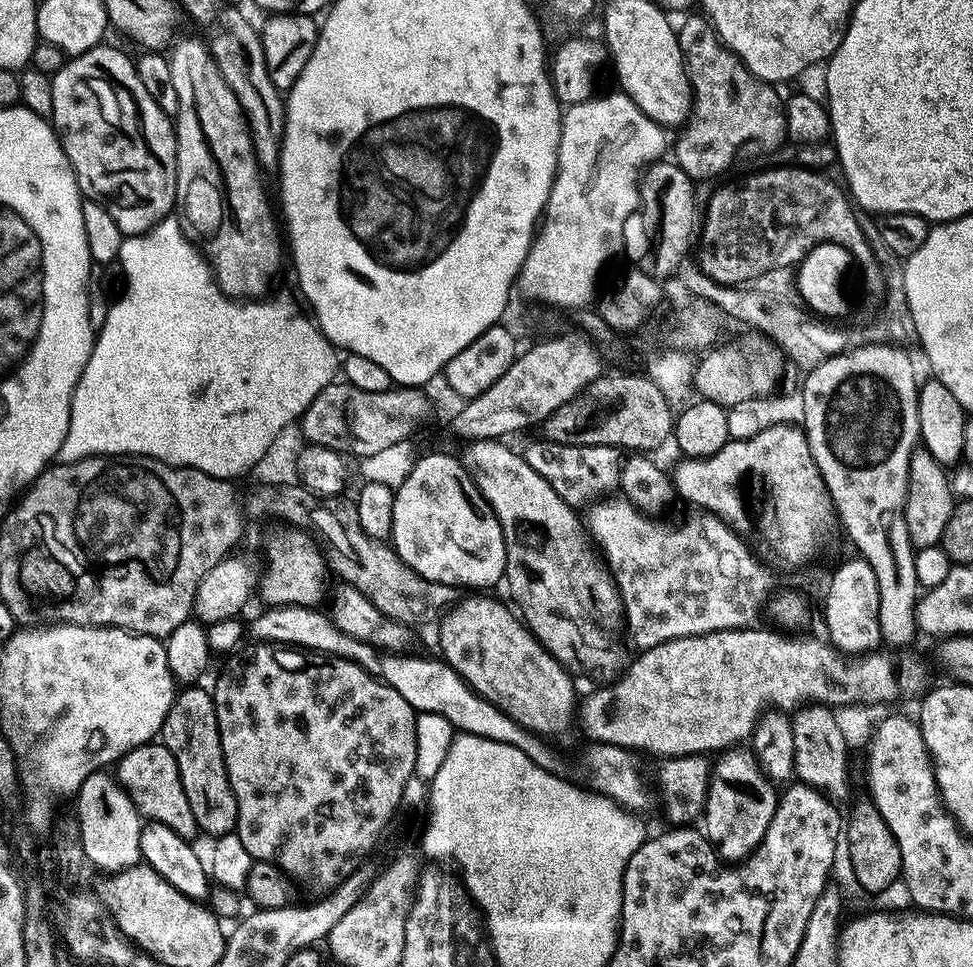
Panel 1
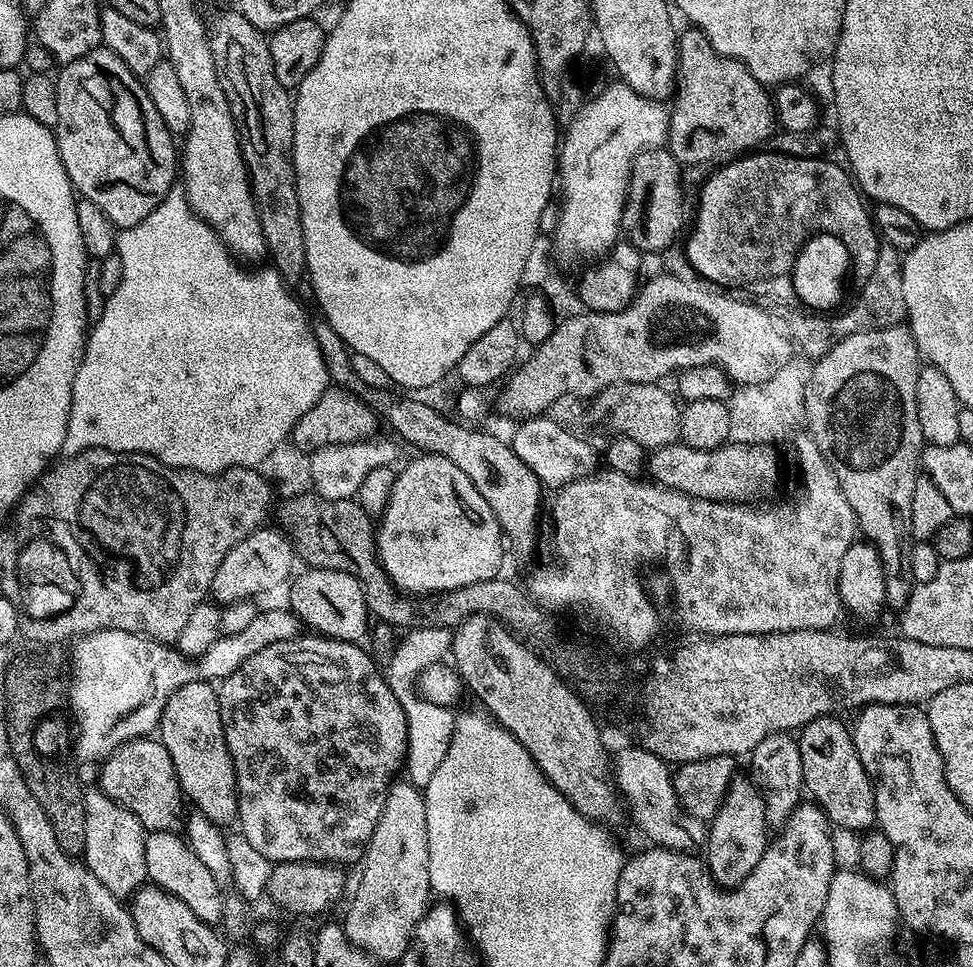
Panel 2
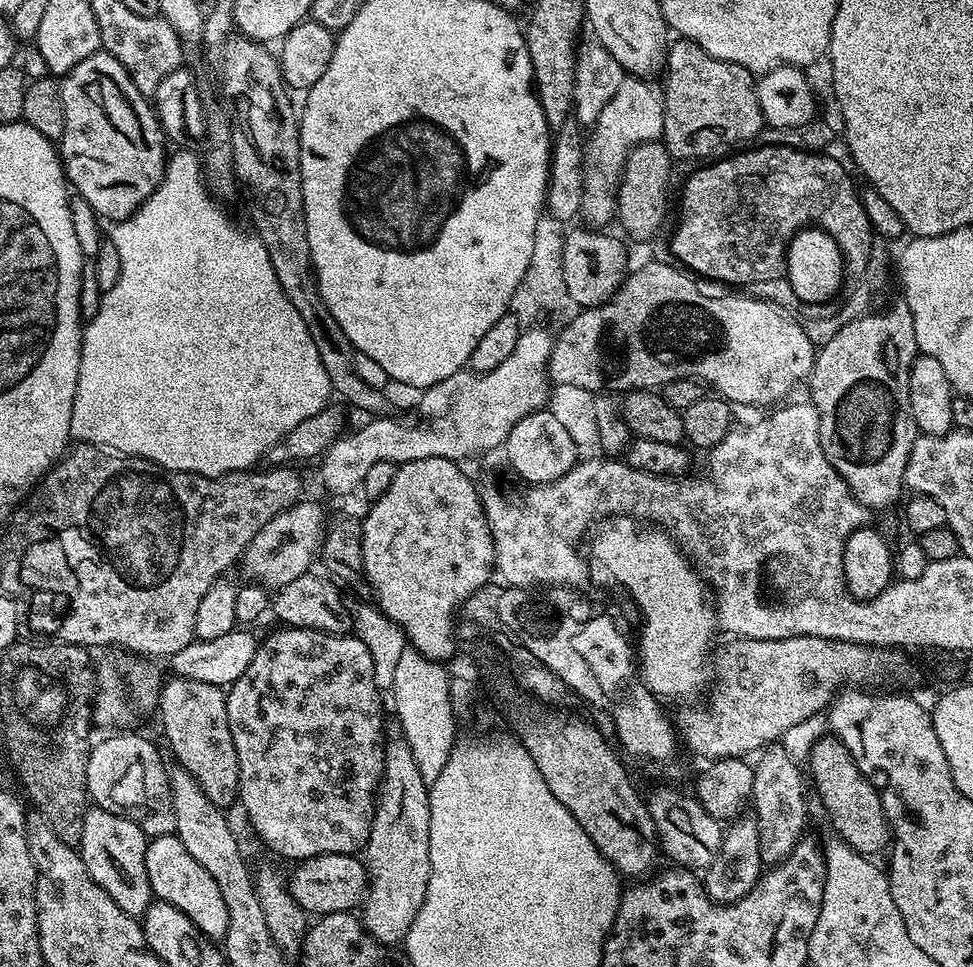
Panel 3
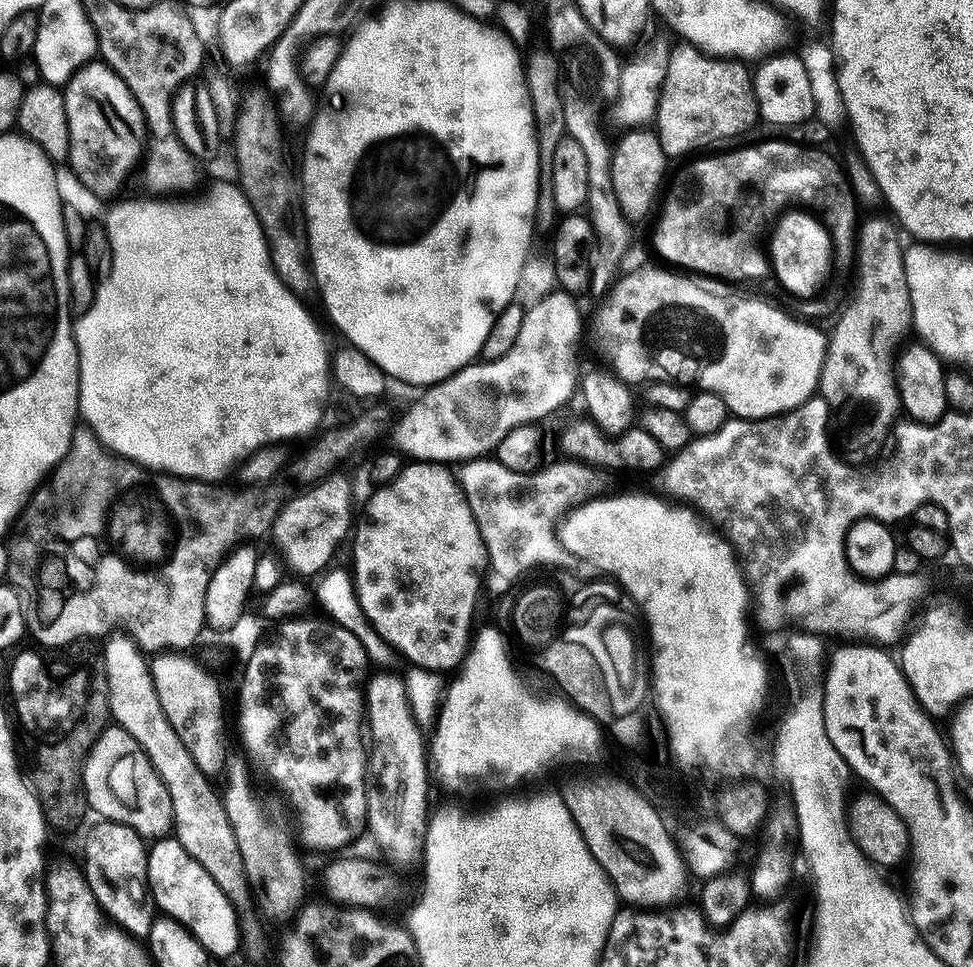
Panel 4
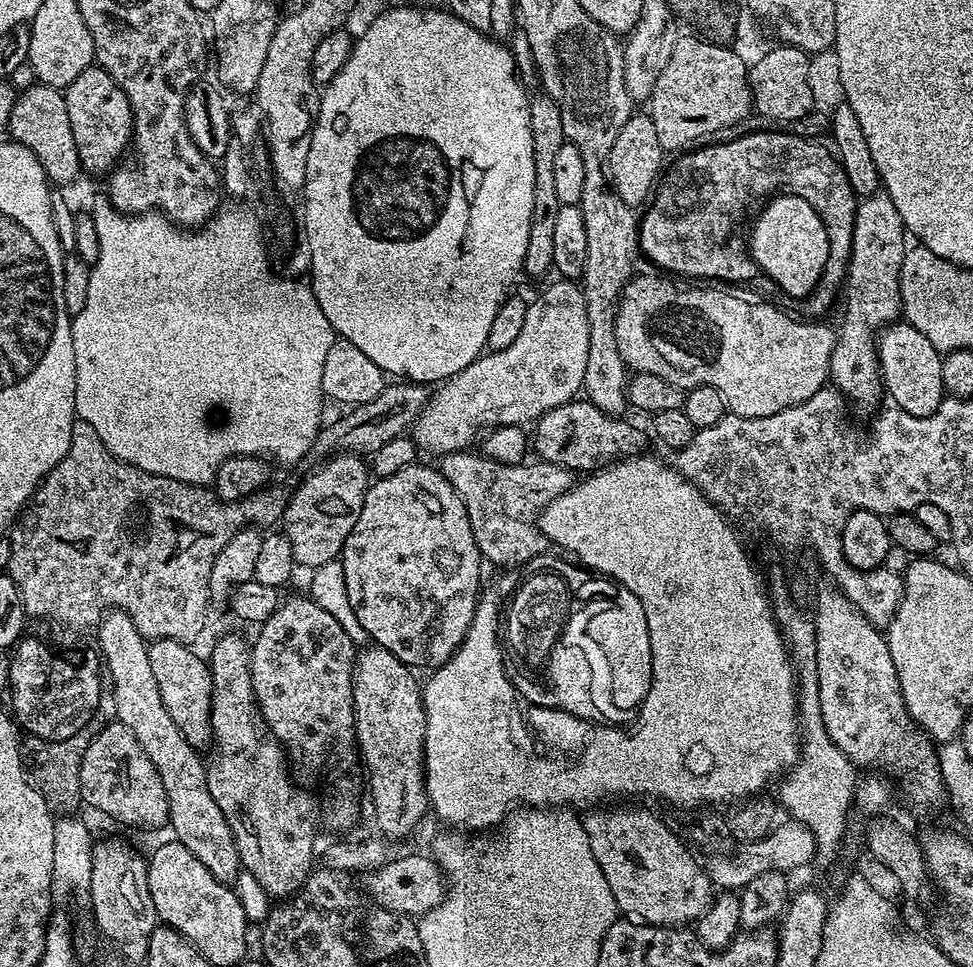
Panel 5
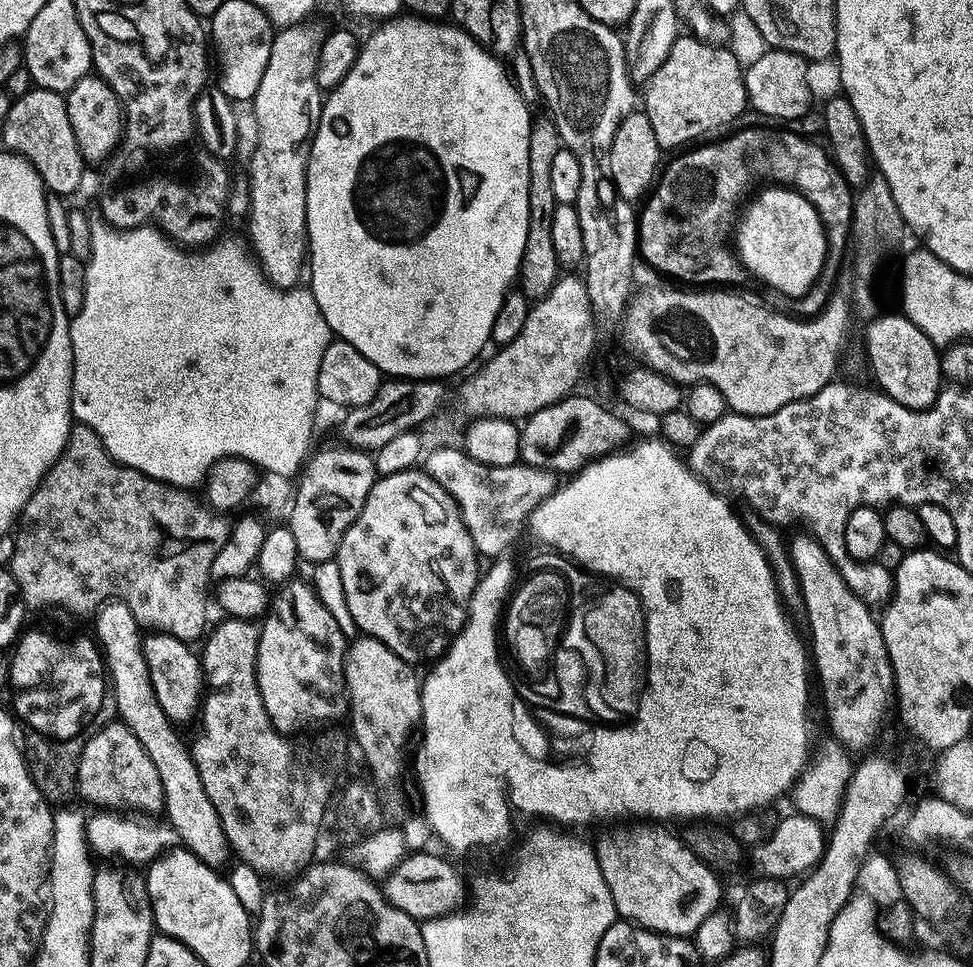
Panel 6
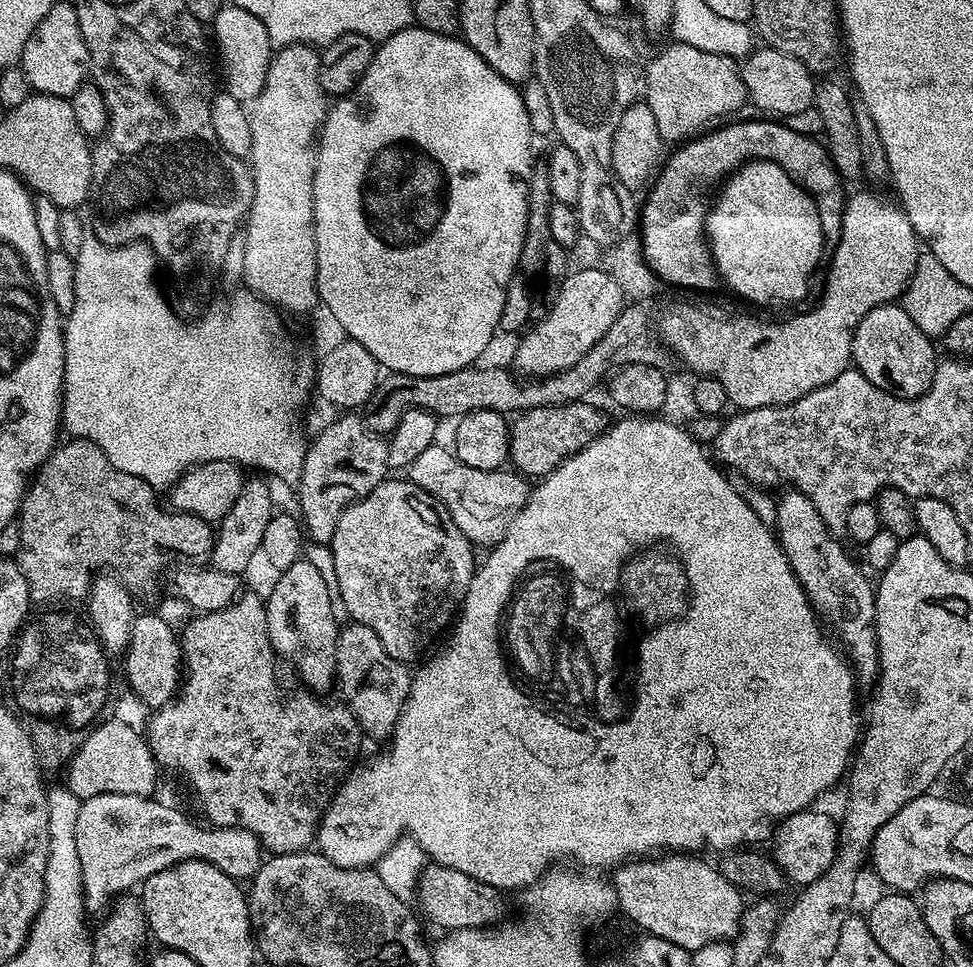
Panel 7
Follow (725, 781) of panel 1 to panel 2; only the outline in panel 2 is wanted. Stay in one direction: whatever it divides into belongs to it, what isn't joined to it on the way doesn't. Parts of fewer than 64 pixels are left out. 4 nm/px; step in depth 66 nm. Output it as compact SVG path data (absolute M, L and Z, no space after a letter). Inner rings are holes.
M736 774L707 829L706 863L717 885L722 888L737 888L748 877L750 870L754 870L754 866L762 862L762 854L768 849L769 843L770 829L766 822L764 796L757 790L751 775Z

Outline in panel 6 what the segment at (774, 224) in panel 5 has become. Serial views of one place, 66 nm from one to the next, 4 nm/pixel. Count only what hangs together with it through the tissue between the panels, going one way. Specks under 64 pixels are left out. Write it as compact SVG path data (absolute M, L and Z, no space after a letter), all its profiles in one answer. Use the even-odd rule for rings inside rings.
M787 186L761 188L764 189L752 201L747 201L748 209L739 213L734 228L738 260L751 275L753 272L774 291L784 296L807 297L812 283L820 276L828 249L820 215L801 192Z

